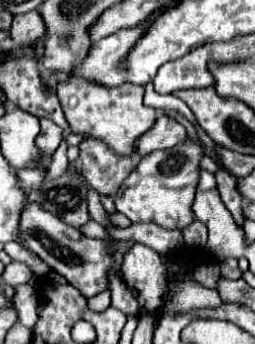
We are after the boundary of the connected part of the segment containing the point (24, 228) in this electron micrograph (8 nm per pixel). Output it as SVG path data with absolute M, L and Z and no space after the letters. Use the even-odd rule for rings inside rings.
M25 200L23 214L19 220L19 238L37 256L41 256L55 272L65 276L69 280L69 284L79 288L81 294L87 298L91 298L107 288L107 270L111 266L119 268L121 260L123 260L123 252L131 246L131 242L117 242L117 252L113 256L107 252L103 242L85 238L79 230L75 230L73 226L67 226L55 214L51 214L49 210L43 210L43 206L39 206L37 202L29 202L29 200Z

